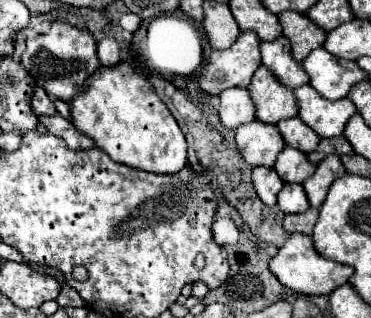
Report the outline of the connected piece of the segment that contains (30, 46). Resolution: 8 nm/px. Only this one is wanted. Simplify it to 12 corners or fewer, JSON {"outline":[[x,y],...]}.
{"outline":[[58,19],[26,39],[22,67],[70,103],[100,67],[88,31]]}

